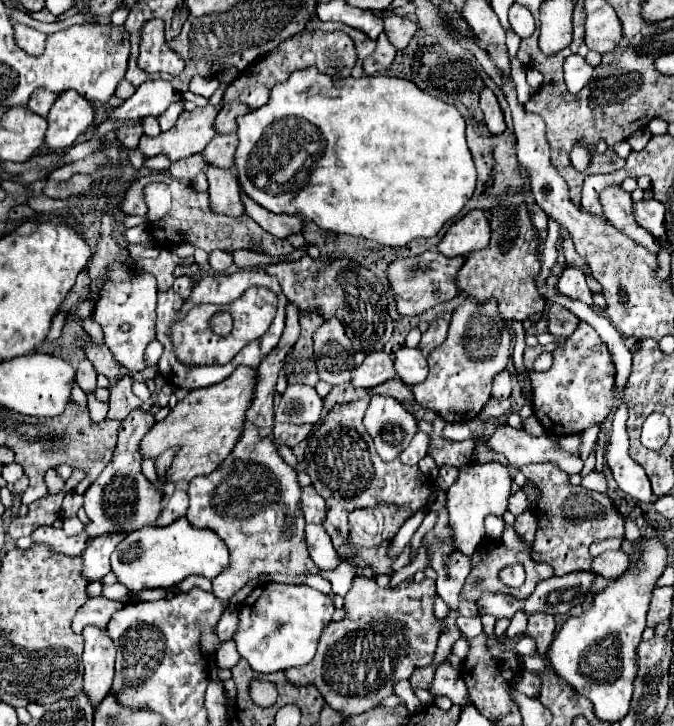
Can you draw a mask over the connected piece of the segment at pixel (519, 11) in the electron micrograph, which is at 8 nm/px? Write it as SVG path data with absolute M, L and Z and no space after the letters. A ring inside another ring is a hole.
M514 2L514 4L510 6L510 10L508 10L508 20L510 20L510 24L512 24L512 30L514 30L520 38L530 38L530 36L534 34L534 30L536 30L532 12L530 12L526 6L518 4L518 2Z

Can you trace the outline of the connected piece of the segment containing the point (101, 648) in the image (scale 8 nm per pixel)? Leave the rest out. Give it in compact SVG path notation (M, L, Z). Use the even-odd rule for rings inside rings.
M86 626L84 632L84 692L90 696L94 706L102 702L102 696L110 692L114 680L114 656L116 646L110 640L106 628Z

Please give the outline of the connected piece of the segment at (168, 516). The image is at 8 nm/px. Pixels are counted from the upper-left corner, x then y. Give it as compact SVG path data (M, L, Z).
M176 490L164 504L158 520L156 520L156 526L168 526L172 522L176 522L180 516L184 516L188 510L188 496L184 490Z

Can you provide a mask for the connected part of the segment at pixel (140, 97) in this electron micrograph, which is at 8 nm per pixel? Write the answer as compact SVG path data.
M152 80L138 86L132 98L128 98L122 106L114 108L110 120L124 120L124 118L146 118L146 116L160 116L170 104L178 102L182 96L172 88L166 80Z

